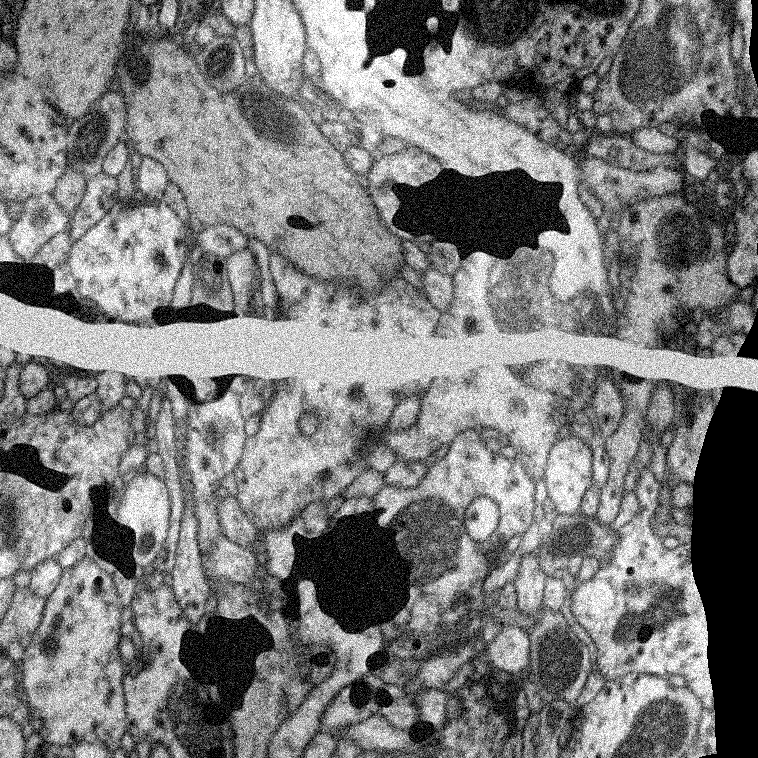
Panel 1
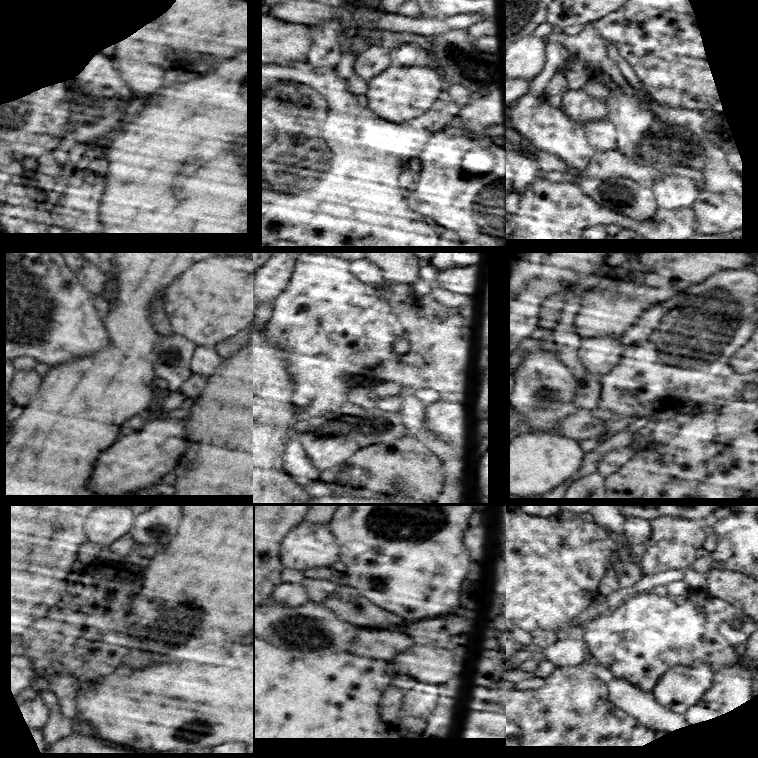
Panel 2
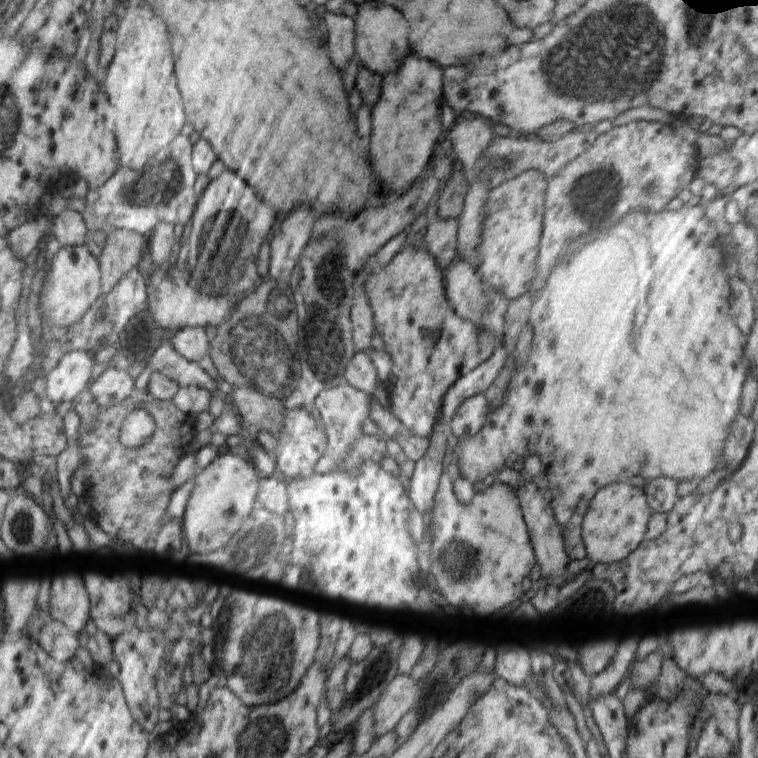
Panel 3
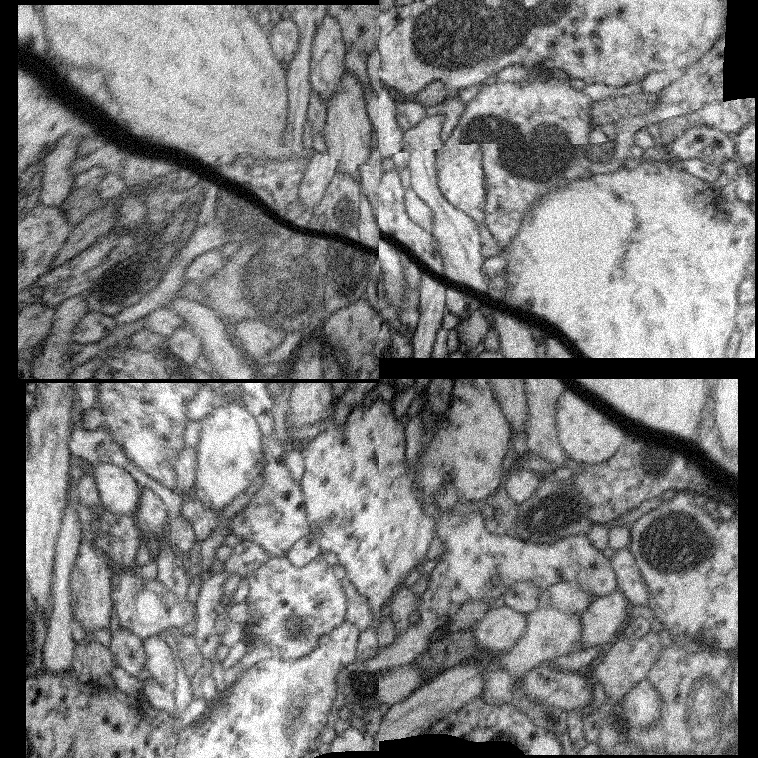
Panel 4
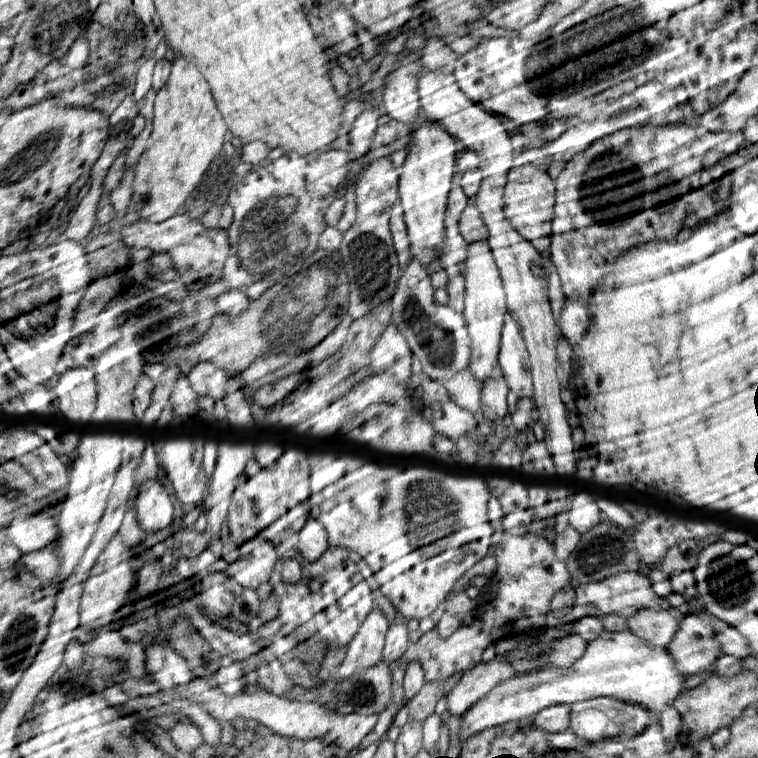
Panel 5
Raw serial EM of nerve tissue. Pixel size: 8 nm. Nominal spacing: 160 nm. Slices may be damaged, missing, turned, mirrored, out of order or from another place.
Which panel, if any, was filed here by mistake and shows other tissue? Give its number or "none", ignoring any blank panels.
none

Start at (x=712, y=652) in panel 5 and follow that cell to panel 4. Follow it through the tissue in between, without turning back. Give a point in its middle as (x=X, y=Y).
(x=606, y=617)

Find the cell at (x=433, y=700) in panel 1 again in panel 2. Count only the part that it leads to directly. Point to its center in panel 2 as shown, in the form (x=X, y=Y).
(x=579, y=104)

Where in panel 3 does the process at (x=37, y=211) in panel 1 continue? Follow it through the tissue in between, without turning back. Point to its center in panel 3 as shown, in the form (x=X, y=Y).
(x=74, y=283)

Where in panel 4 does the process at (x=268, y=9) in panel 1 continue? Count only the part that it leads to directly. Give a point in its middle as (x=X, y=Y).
(x=348, y=131)

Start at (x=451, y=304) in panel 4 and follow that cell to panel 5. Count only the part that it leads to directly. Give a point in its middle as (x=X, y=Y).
(x=516, y=362)

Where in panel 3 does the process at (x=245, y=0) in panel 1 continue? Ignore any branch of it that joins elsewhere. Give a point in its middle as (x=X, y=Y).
(x=382, y=38)

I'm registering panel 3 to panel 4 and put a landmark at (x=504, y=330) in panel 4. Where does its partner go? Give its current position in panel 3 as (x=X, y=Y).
(x=514, y=456)

